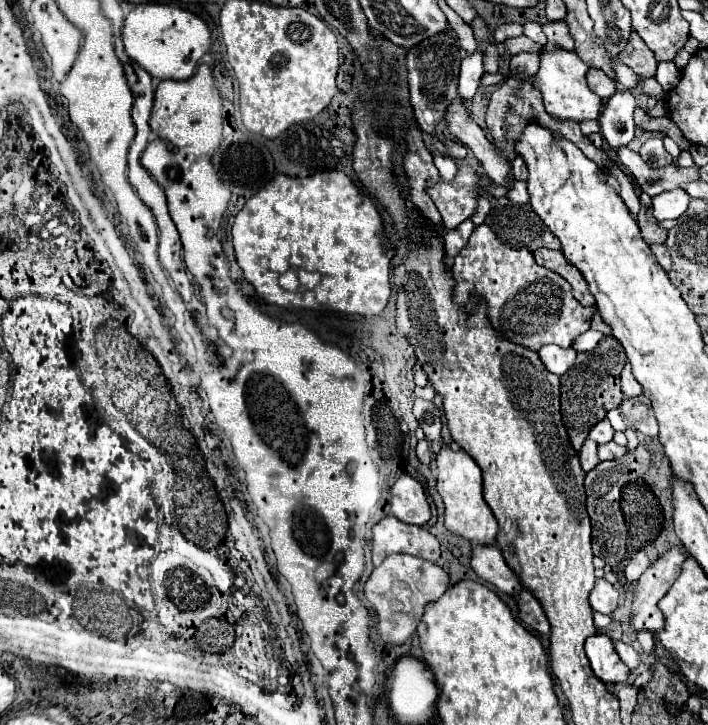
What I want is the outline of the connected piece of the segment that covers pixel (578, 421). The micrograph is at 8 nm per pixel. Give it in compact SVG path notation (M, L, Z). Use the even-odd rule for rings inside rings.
M606 335L594 351L578 353L574 367L562 375L562 417L576 451L582 447L588 431L602 421L610 409L622 403L624 395L620 391L620 371L624 363L626 353L622 345L612 335Z

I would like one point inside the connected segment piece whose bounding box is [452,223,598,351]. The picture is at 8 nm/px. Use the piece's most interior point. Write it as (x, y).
(527, 303)

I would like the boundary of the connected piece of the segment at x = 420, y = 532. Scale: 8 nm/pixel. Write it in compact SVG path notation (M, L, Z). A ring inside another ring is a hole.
M386 515L372 529L372 563L378 567L388 555L408 553L436 563L440 559L440 543L424 527L406 525L394 515Z

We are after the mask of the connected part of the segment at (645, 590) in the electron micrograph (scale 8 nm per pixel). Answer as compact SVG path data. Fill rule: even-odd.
M670 549L638 579L638 595L632 603L634 619L630 621L634 631L648 629L656 633L664 627L664 617L658 609L658 601L668 593L668 589L680 575L680 567L686 557L688 555L680 549Z

